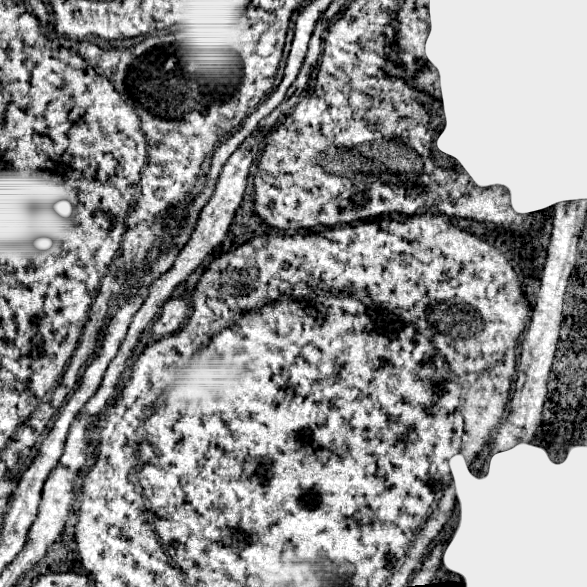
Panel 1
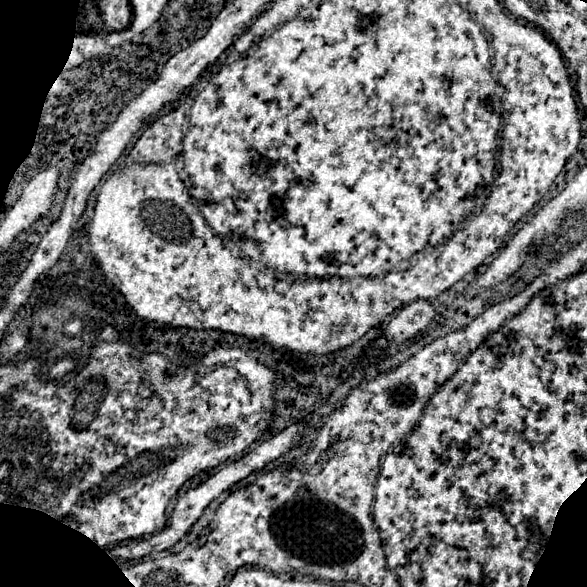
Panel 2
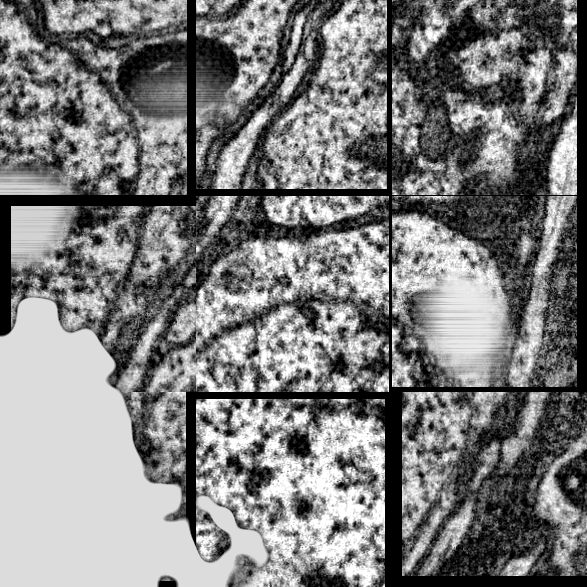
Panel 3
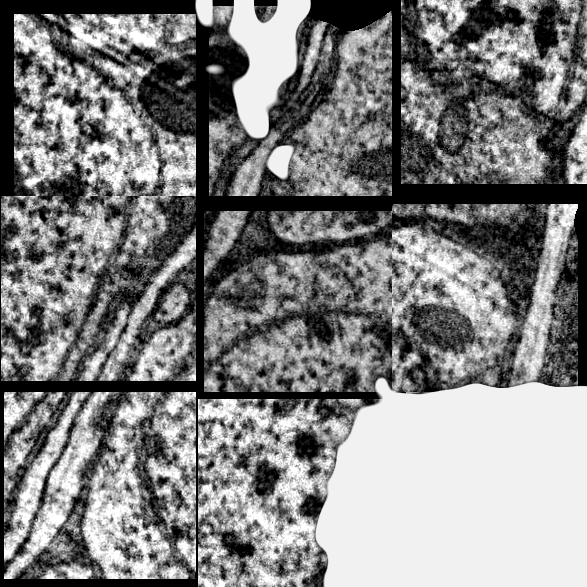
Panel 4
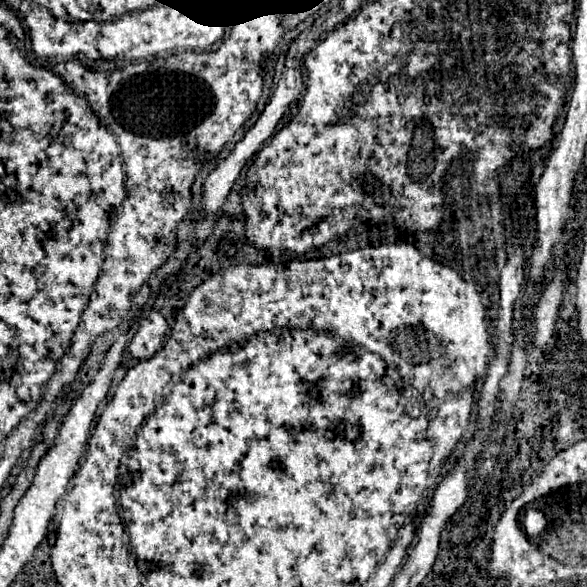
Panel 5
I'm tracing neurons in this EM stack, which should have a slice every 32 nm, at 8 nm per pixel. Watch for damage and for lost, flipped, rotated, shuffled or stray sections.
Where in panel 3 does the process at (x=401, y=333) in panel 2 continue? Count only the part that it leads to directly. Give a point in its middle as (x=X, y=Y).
(x=185, y=324)

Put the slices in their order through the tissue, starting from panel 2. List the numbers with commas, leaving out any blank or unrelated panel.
2, 5, 3, 4, 1

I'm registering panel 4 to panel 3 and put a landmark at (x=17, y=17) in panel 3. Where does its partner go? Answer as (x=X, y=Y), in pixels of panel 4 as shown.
(x=41, y=32)

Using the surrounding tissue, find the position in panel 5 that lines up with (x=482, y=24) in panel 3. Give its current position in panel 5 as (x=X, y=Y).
(x=470, y=54)

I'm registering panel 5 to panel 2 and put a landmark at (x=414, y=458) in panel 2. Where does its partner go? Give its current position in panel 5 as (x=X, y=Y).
(x=97, y=207)

